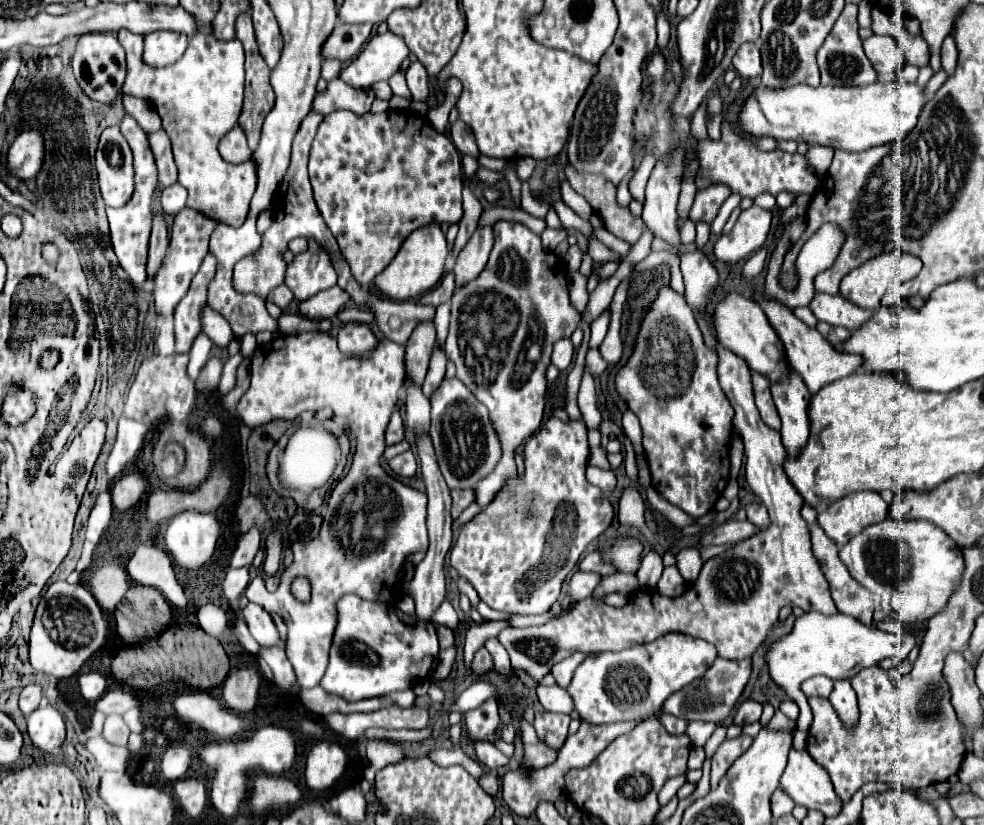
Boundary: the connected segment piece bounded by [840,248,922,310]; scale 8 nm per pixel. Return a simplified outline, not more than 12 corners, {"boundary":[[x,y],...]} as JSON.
{"boundary":[[896,248],[848,272],[840,294],[880,308],[886,288],[914,278],[922,260]]}

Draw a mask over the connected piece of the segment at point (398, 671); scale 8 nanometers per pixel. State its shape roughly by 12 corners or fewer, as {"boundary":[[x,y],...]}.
{"boundary":[[338,602],[320,682],[348,702],[414,688],[436,628],[394,606]]}

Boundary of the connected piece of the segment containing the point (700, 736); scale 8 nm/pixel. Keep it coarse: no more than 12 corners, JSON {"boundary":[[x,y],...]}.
{"boundary":[[688,722],[686,734],[702,748],[716,724]]}

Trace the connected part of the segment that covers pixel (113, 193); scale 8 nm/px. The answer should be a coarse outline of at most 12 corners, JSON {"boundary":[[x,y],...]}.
{"boundary":[[118,126],[100,134],[96,172],[106,206],[134,192],[132,150]]}

